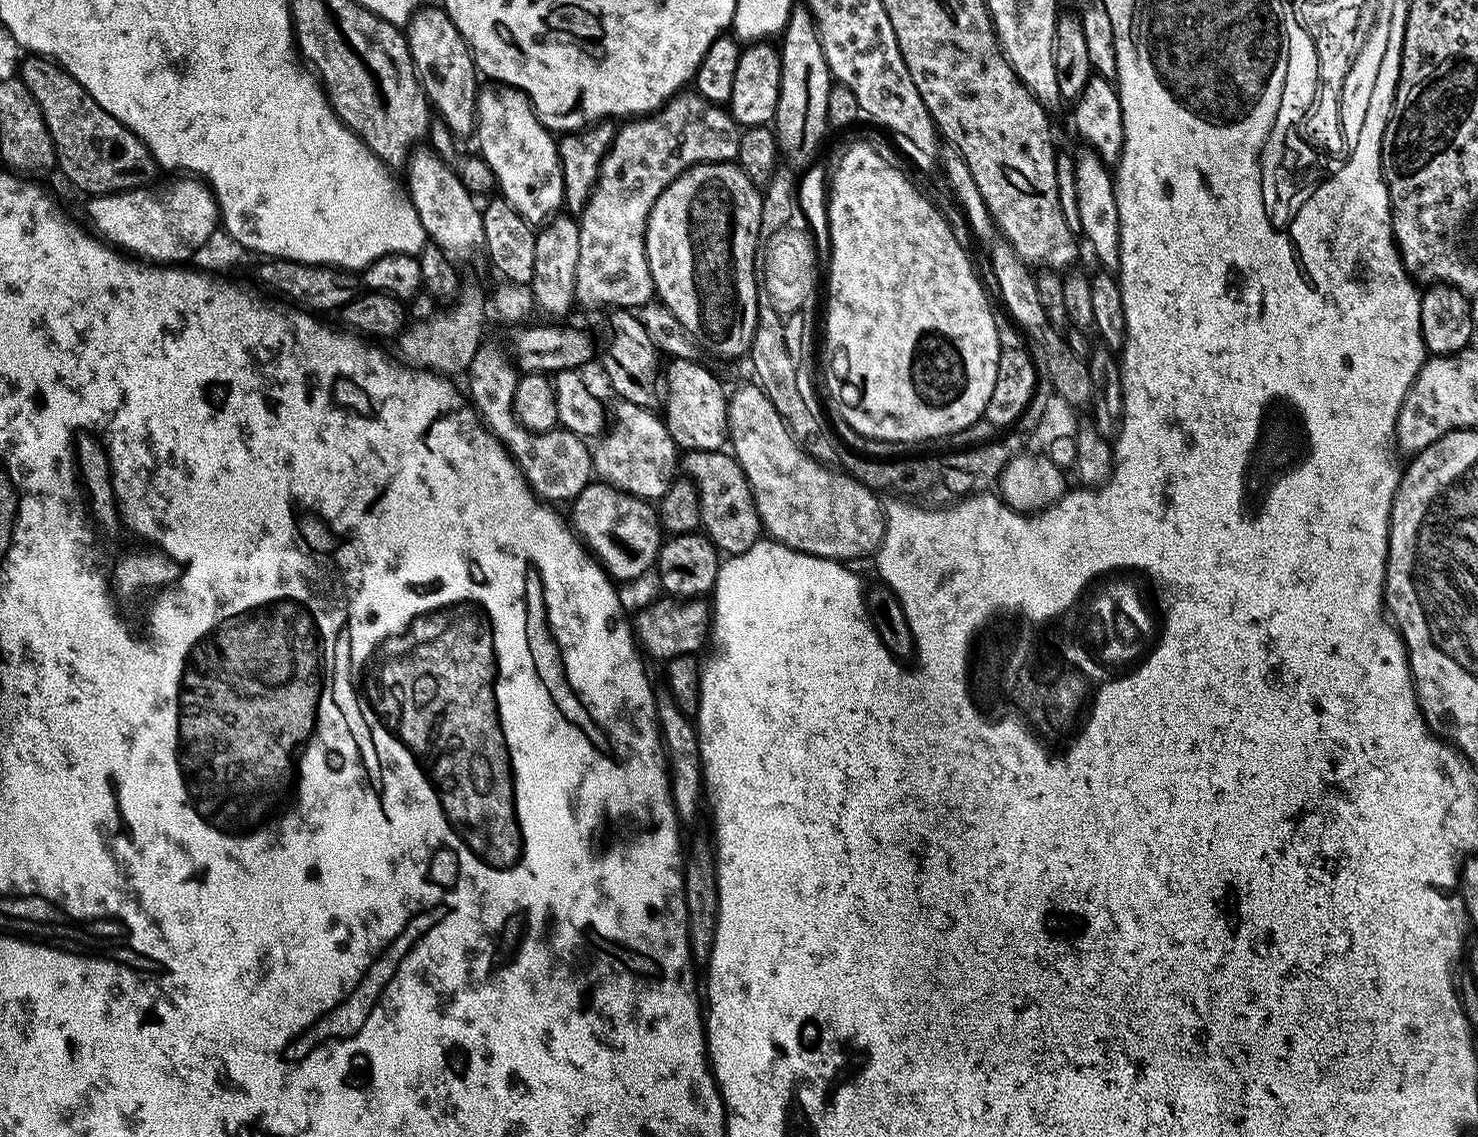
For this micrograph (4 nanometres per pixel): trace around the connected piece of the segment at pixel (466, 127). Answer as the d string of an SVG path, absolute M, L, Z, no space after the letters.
M425 6L416 11L406 25L406 35L408 49L412 55L412 65L420 80L420 89L424 91L424 96L434 109L435 115L442 117L446 126L450 126L453 137L471 137L476 131L476 93L478 91L476 80L478 81L478 73L466 38L462 38L458 26L454 26L450 14L446 14L446 10L442 6L436 6L436 8Z

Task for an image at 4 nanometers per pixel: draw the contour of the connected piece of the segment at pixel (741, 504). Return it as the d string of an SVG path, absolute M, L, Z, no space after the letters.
M688 450L682 456L682 472L687 479L695 484L700 495L700 523L703 535L707 536L717 549L724 554L739 554L750 550L757 540L761 539L762 527L756 512L755 502L752 500L751 486L744 477L744 472L737 464L736 457L727 451L702 452Z

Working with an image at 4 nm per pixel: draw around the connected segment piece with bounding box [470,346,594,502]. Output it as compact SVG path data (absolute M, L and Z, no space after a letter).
M481 346L477 348L472 359L471 376L472 400L476 403L474 405L475 411L482 417L483 423L486 425L488 431L507 449L508 455L520 467L525 480L528 481L528 487L541 500L545 502L557 502L556 500L571 502L576 499L578 494L582 494L582 490L586 485L593 483L592 448L586 443L585 437L576 436L561 426L551 432L527 432L517 422L516 415L512 413L512 391L516 389L518 372L509 359L507 361L504 360L503 356L494 348Z

